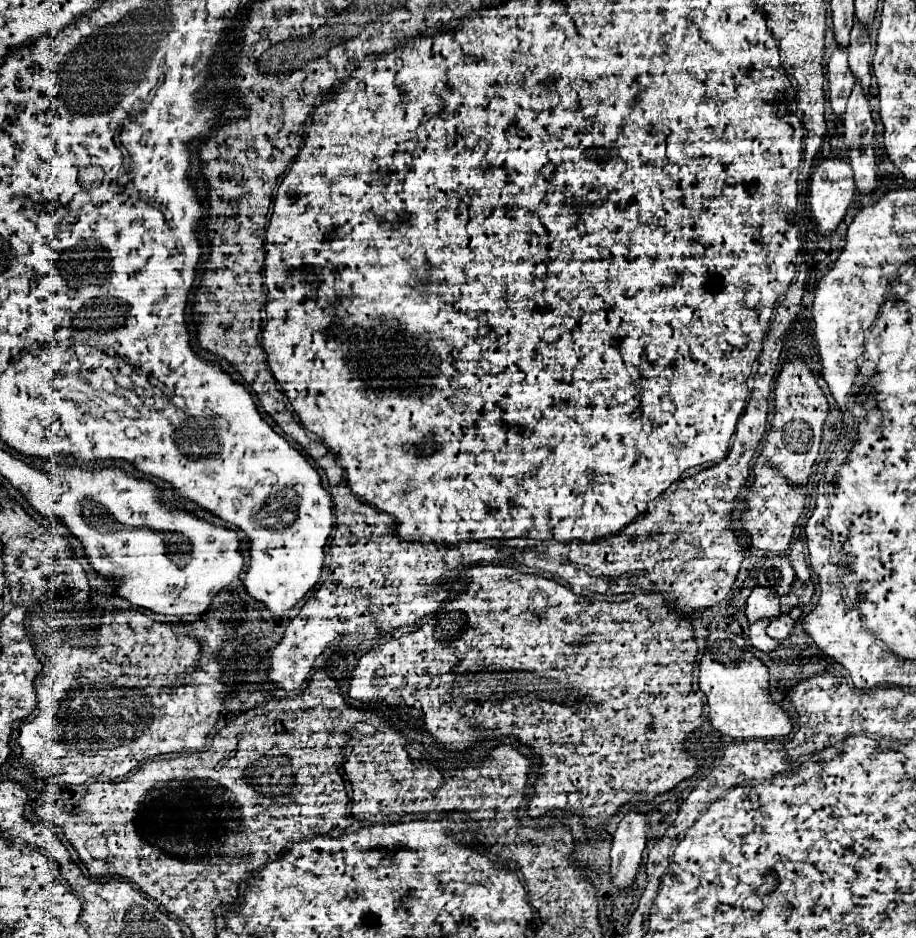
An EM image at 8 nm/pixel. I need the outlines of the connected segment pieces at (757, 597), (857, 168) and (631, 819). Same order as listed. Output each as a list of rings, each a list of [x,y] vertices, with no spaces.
[[[756,585],[746,601],[746,619],[754,623],[762,617],[776,617],[776,615],[780,615],[780,601],[776,591],[772,591],[772,587]]]
[[[848,149],[848,161],[854,169],[856,187],[860,193],[870,193],[876,189],[876,163],[874,163],[874,149]]]
[[[630,809],[612,839],[612,865],[610,875],[612,883],[620,889],[628,889],[634,883],[634,875],[642,861],[642,853],[648,845],[650,817],[644,811]]]

